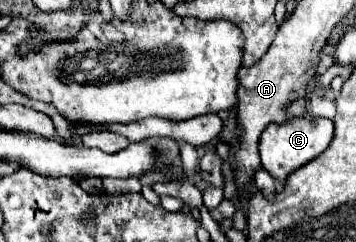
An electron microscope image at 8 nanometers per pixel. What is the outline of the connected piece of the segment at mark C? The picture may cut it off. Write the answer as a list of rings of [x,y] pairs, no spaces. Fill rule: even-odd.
[[[302,115],[302,117],[292,117],[282,125],[268,125],[262,135],[260,135],[260,161],[262,167],[280,183],[286,181],[286,177],[318,157],[332,141],[334,133],[334,123],[330,119],[314,117],[314,115]]]

